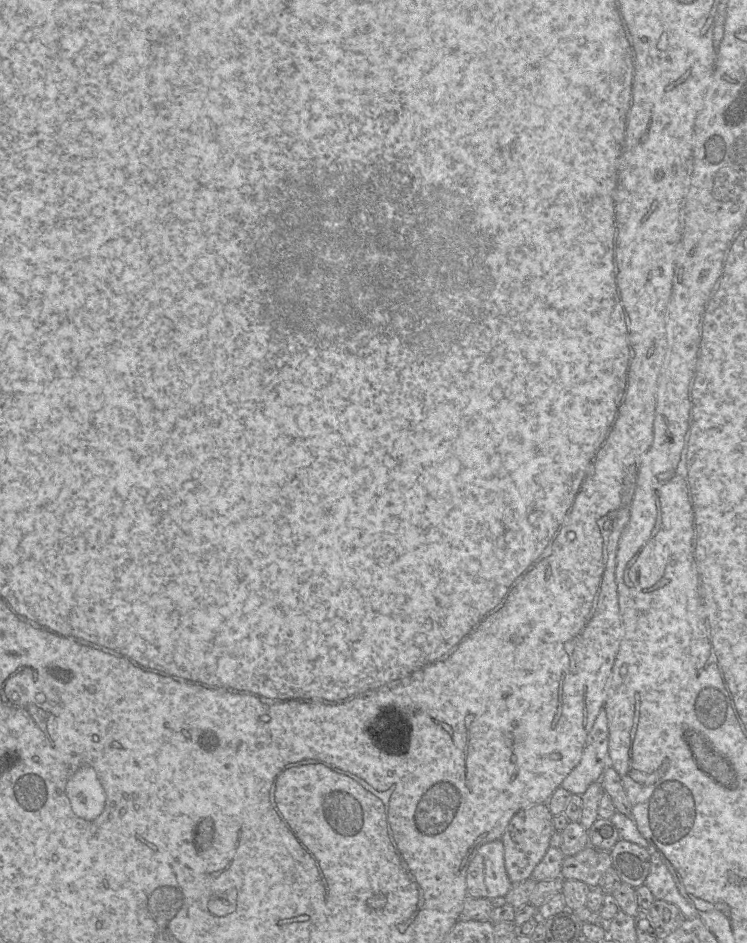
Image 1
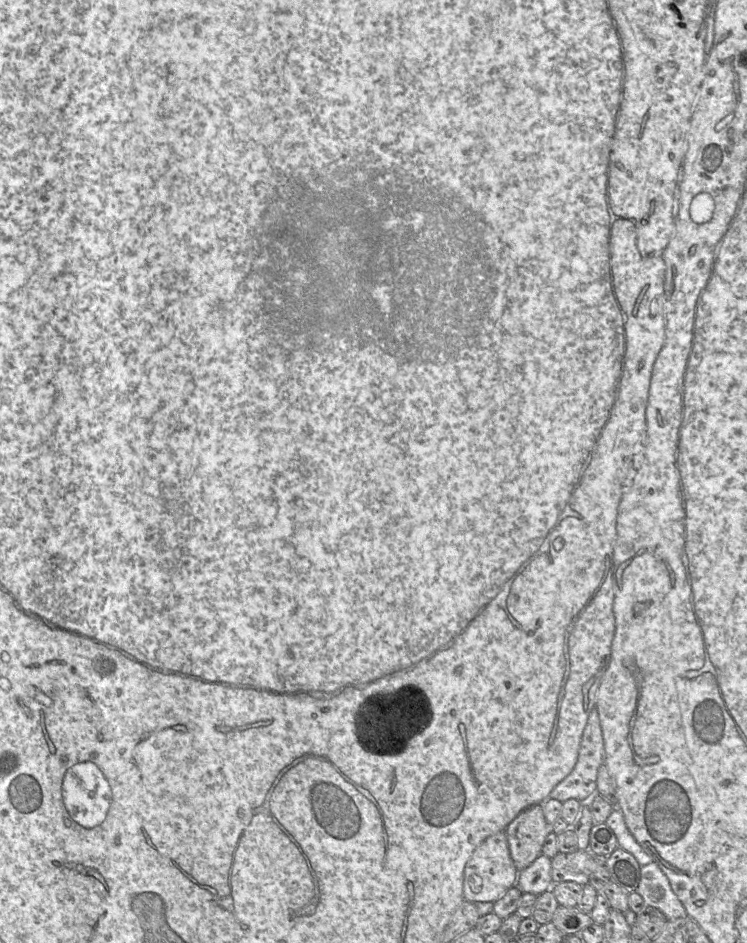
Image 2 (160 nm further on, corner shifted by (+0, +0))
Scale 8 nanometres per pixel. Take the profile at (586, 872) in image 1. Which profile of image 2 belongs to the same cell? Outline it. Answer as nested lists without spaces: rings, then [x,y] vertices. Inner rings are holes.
[[[577,850],[572,853],[558,852],[551,859],[551,878],[553,884],[573,881],[584,886],[588,884],[591,874],[603,859],[591,854],[588,850]]]

